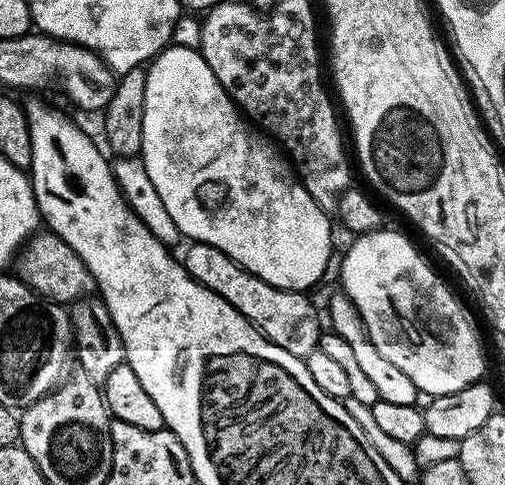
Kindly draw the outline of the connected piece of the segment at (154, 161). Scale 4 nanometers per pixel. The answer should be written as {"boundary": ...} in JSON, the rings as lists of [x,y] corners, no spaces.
{"boundary":[[[174,47],[163,48],[153,60],[149,61],[146,68],[148,86],[144,89],[144,142],[140,159],[146,168],[148,178],[152,178],[152,186],[156,186],[156,194],[160,194],[160,202],[164,202],[172,222],[176,222],[176,226],[182,231],[187,241],[216,246],[224,254],[228,254],[228,258],[232,258],[241,268],[256,274],[256,278],[277,288],[286,288],[289,292],[310,290],[310,287],[325,274],[326,267],[330,264],[330,220],[326,217],[329,215],[314,201],[312,194],[308,194],[308,190],[298,179],[291,161],[279,151],[275,141],[261,131],[250,132],[251,125],[247,117],[240,114],[234,99],[227,94],[224,86],[220,86],[216,74],[212,74],[212,66],[204,62],[201,51],[197,47]]]}

